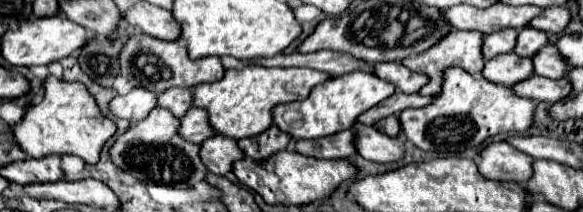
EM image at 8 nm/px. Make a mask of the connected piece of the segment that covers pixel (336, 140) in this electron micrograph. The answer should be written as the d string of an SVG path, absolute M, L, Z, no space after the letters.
M340 131L332 137L322 137L322 139L312 139L296 141L296 153L308 155L308 157L318 157L318 159L344 159L356 153L352 145L352 131Z

